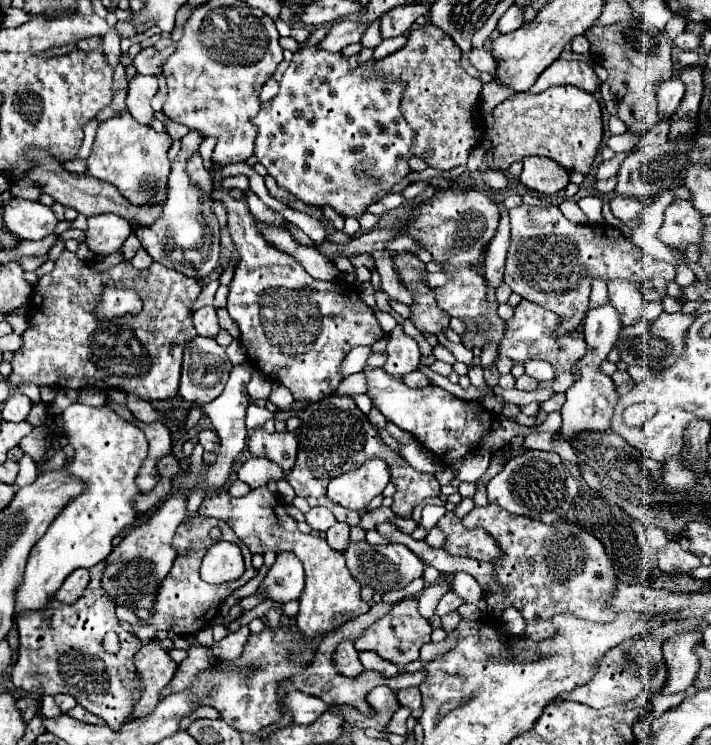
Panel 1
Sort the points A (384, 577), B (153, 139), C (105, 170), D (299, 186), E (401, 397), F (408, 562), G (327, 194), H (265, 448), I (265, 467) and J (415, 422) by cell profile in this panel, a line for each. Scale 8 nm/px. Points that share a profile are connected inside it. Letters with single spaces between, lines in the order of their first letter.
A F
B C
D G
E J
H
I

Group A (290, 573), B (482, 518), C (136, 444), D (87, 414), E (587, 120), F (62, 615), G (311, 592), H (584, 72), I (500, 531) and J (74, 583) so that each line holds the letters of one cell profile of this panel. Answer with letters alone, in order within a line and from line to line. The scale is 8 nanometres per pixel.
A
B I
C D
E
F
G
H
J

